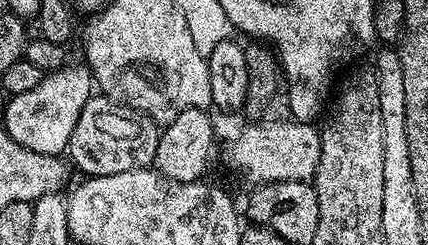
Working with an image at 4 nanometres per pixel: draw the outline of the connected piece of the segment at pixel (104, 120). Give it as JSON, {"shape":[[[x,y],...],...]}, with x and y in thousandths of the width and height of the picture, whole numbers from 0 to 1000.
{"shape":[[[213,392],[206,424],[196,424],[196,457],[187,457],[187,490],[178,490],[178,522],[168,522],[159,645],[168,669],[173,657],[182,690],[194,694],[194,714],[215,727],[271,718],[271,702],[336,694],[357,665],[364,637],[371,543],[371,502],[357,498],[350,478],[332,465],[325,449],[311,449],[278,416],[264,416],[259,400]]]}

